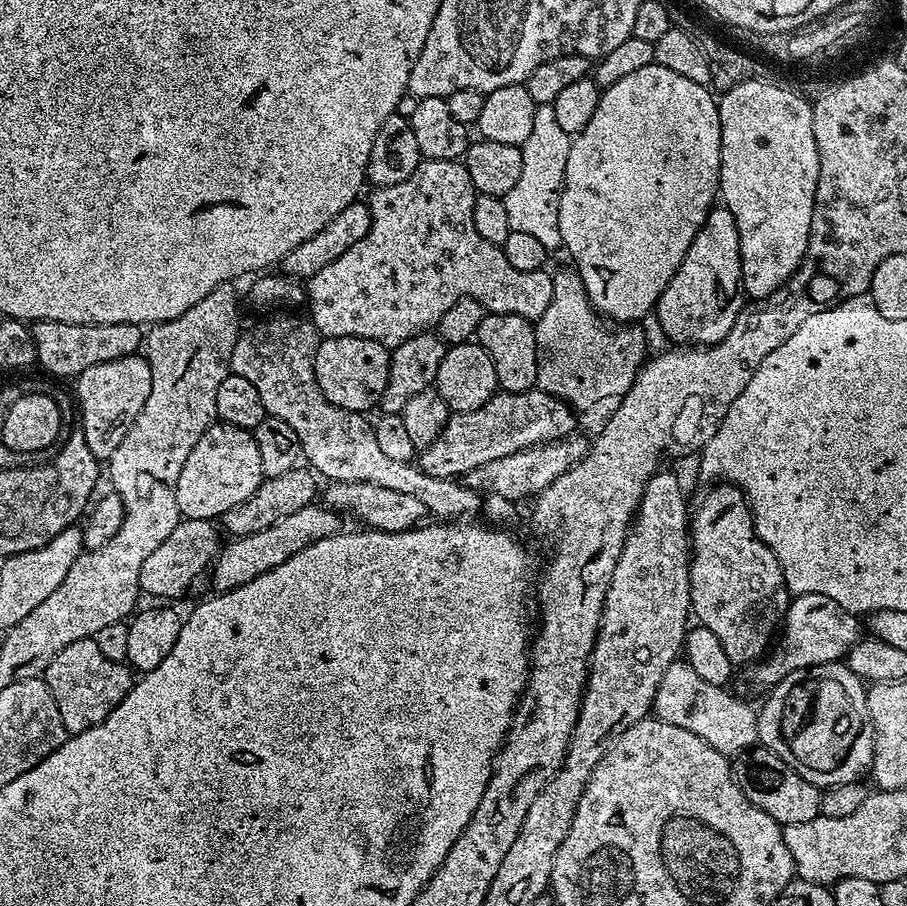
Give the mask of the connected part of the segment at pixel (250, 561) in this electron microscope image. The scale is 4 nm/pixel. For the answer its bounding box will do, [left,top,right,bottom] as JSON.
[212,502,341,593]

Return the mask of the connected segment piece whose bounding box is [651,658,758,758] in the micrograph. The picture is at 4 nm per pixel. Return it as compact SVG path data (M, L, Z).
M677 658L660 676L651 711L655 719L670 722L670 726L682 726L682 730L690 730L690 734L698 734L702 742L732 758L757 743L758 712L755 707L751 708L723 691L726 690L721 685L711 684L700 677L688 662Z

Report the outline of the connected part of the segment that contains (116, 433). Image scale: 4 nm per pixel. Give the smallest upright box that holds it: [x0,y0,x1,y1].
[74,354,152,461]

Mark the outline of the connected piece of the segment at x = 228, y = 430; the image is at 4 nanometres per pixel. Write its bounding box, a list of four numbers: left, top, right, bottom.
[178,422,265,521]

